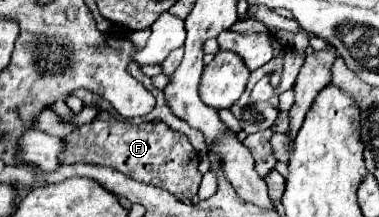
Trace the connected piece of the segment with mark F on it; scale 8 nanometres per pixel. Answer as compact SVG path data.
M100 111L94 121L82 125L76 133L66 137L66 143L68 149L64 151L64 157L60 157L60 163L106 165L136 181L162 187L180 201L190 201L198 193L202 179L202 173L198 171L200 157L190 145L188 137L180 131L174 131L166 123L132 125L106 115L106 111Z

